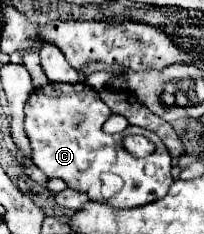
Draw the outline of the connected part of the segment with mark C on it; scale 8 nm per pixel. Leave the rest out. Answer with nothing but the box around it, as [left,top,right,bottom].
[25,83,173,209]

